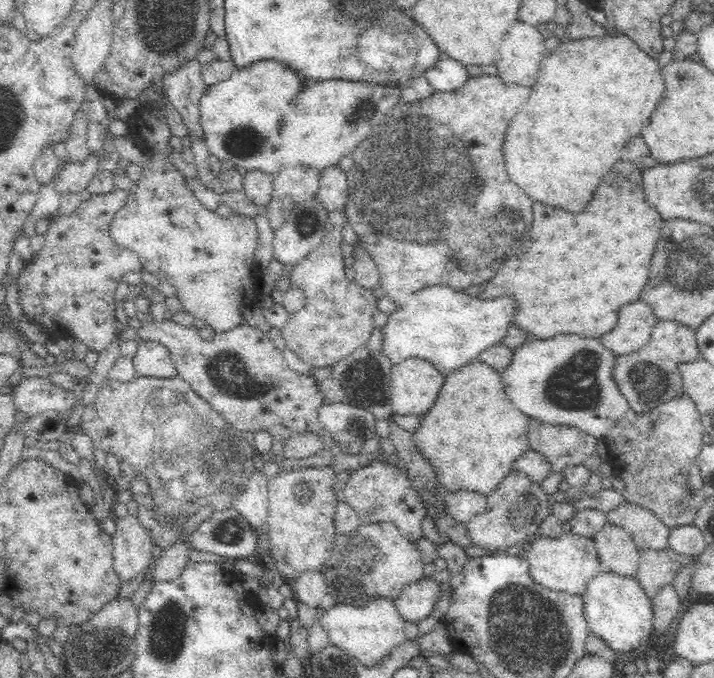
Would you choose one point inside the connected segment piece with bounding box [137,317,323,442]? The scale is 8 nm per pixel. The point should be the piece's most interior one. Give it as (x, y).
(239, 372)

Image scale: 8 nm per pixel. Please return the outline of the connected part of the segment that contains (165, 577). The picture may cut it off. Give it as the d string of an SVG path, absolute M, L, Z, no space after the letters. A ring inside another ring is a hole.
M177 541L163 549L160 558L154 565L153 579L157 582L175 580L184 572L191 560L191 553L184 543Z

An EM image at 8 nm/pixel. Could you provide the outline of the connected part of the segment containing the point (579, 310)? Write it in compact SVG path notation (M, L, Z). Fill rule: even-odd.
M622 162L616 168L624 170L628 180L622 186L614 184L614 188L612 184L602 182L582 212L568 212L533 201L534 224L530 242L520 249L522 254L518 254L518 258L510 258L502 264L502 270L488 281L479 296L489 299L515 296L520 301L515 324L541 339L558 333L576 332L587 337L602 337L610 332L618 324L620 308L627 302L640 299L648 284L652 256L665 221L660 209L650 203L644 191L642 170L634 168L630 162Z

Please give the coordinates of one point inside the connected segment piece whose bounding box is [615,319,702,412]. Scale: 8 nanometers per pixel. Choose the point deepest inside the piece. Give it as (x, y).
(651, 375)

